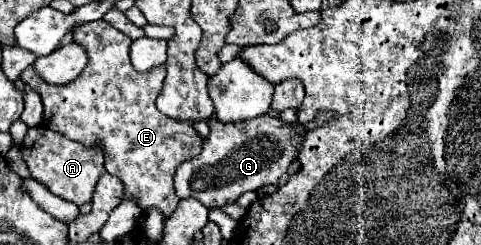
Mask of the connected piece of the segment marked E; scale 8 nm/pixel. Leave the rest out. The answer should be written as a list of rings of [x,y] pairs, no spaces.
[[[105,20],[87,22],[75,30],[75,42],[83,44],[89,62],[79,78],[65,86],[51,86],[41,80],[35,68],[27,68],[21,80],[43,98],[43,120],[47,128],[83,146],[103,146],[105,170],[125,184],[125,198],[135,196],[143,208],[157,206],[171,216],[179,204],[173,188],[177,166],[201,152],[201,138],[189,122],[161,114],[155,100],[163,88],[165,66],[137,72],[129,62],[129,38]]]

